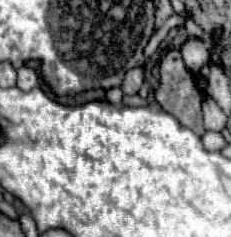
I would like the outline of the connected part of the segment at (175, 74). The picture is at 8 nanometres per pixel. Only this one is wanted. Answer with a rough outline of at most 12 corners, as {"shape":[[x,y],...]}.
{"shape":[[181,53],[161,59],[159,105],[205,133],[199,91]]}

